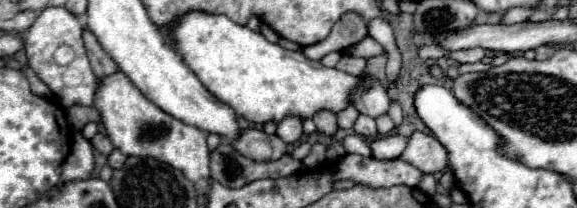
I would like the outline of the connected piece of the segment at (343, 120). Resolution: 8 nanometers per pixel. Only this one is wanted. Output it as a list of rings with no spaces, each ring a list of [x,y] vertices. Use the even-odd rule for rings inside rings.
[[[347,106],[341,114],[337,114],[337,120],[339,120],[339,128],[345,128],[345,130],[351,130],[355,120],[359,118],[359,112],[355,106]]]

